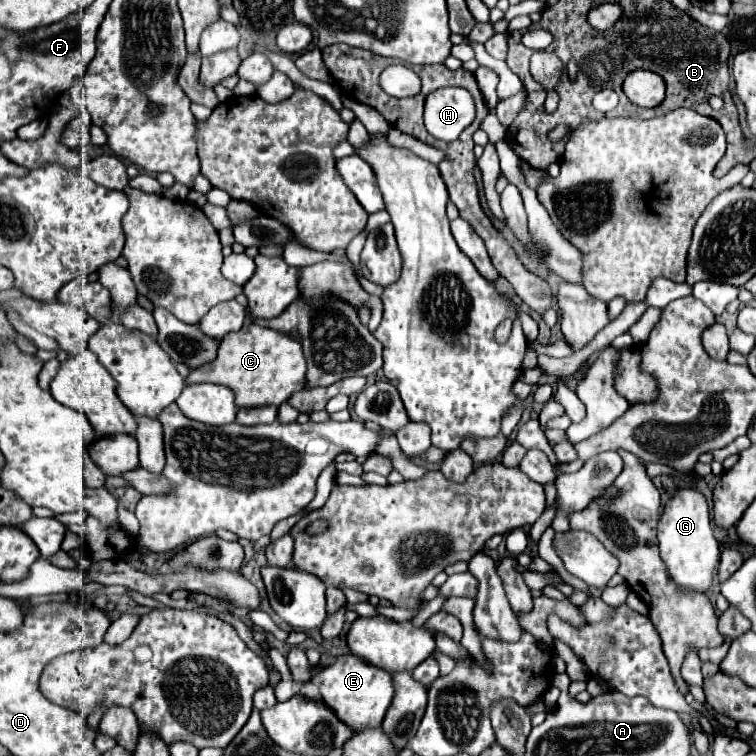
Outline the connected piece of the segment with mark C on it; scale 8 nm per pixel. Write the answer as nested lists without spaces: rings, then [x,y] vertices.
[[[245,323],[237,333],[227,333],[219,345],[217,359],[211,365],[191,371],[187,383],[221,383],[229,385],[237,397],[237,407],[281,405],[295,391],[305,389],[307,361],[301,341],[285,331]]]

